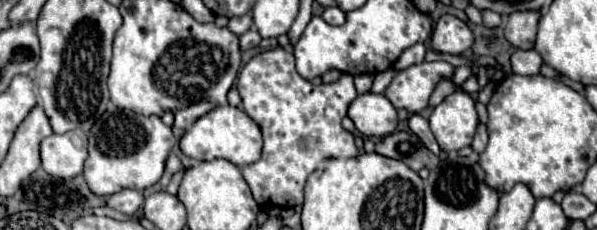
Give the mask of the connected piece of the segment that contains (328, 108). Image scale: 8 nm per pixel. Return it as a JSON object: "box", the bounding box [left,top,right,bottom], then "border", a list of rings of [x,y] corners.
{"box":[236,46,358,208],"border":[[[282,46],[274,50],[266,50],[256,54],[238,74],[236,88],[242,96],[244,112],[260,126],[264,136],[262,158],[254,164],[242,168],[242,176],[246,178],[252,196],[258,206],[282,206],[292,208],[300,206],[304,198],[306,178],[320,166],[320,162],[328,158],[354,158],[358,156],[358,148],[354,144],[354,136],[342,128],[342,118],[346,116],[348,104],[356,98],[356,88],[350,74],[342,74],[336,82],[314,86],[306,78],[302,78],[294,68],[294,56],[286,52]]]}

